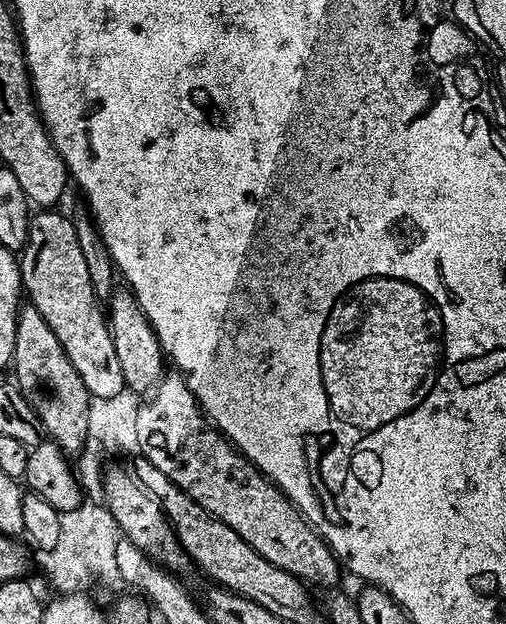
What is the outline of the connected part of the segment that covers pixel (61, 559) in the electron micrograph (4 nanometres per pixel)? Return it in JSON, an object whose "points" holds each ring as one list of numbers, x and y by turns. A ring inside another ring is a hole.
{"points":[[85,500,83,503,74,507,73,510,60,513,60,535,53,550,40,555,41,562,46,574,51,580,55,592,62,595,71,595,75,592,87,590,87,586,95,577,103,580,115,580,119,571,117,570,117,546,123,539,119,523,107,506,100,501,90,502]]}

